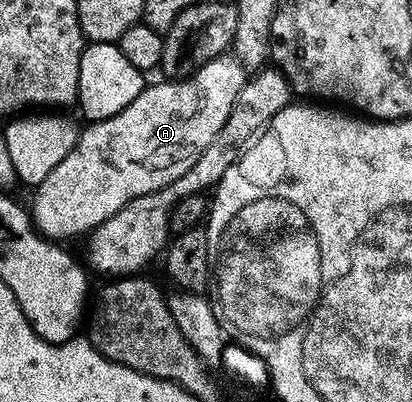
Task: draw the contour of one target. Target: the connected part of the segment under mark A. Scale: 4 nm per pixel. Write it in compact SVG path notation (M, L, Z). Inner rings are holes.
M225 54L206 62L192 76L182 80L165 79L165 84L149 83L118 114L105 120L89 123L88 129L81 131L76 137L76 145L71 152L65 152L60 160L51 165L46 178L35 185L36 197L30 203L32 223L41 236L53 242L68 242L71 236L83 237L97 228L110 214L118 214L126 202L138 198L142 194L150 194L150 190L158 190L178 174L186 174L194 162L214 142L214 134L222 130L226 118L232 113L234 98L238 98L238 90L242 90L246 79L246 70L240 61L231 54Z

